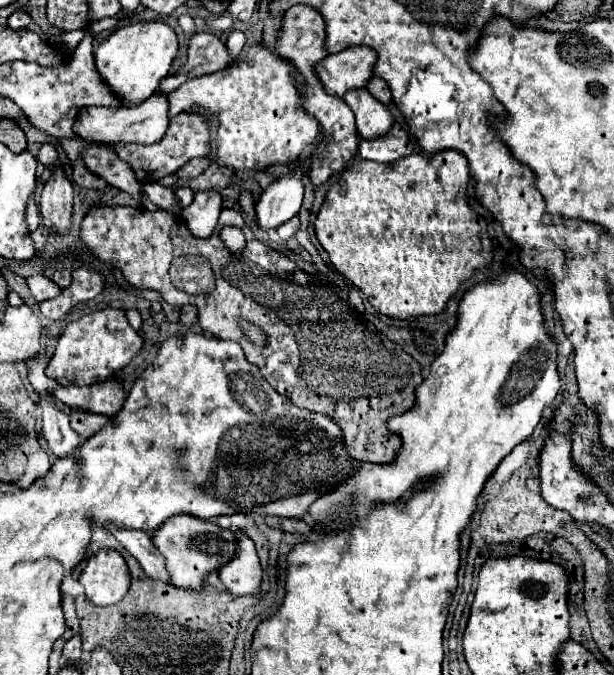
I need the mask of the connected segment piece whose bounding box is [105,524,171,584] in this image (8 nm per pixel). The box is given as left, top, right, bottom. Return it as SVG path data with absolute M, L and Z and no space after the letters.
M107 524L105 528L127 548L127 552L131 556L137 558L137 562L147 572L147 576L151 576L151 580L159 580L163 584L171 584L171 576L167 576L163 554L153 546L151 536L147 532L121 530L115 524Z

